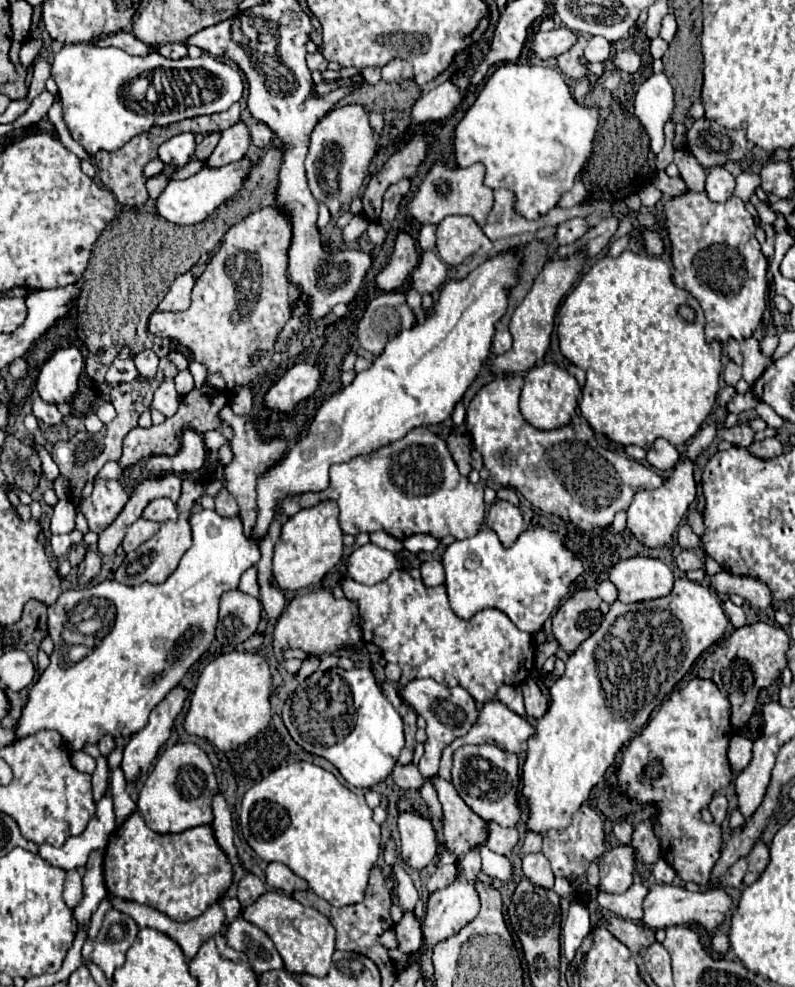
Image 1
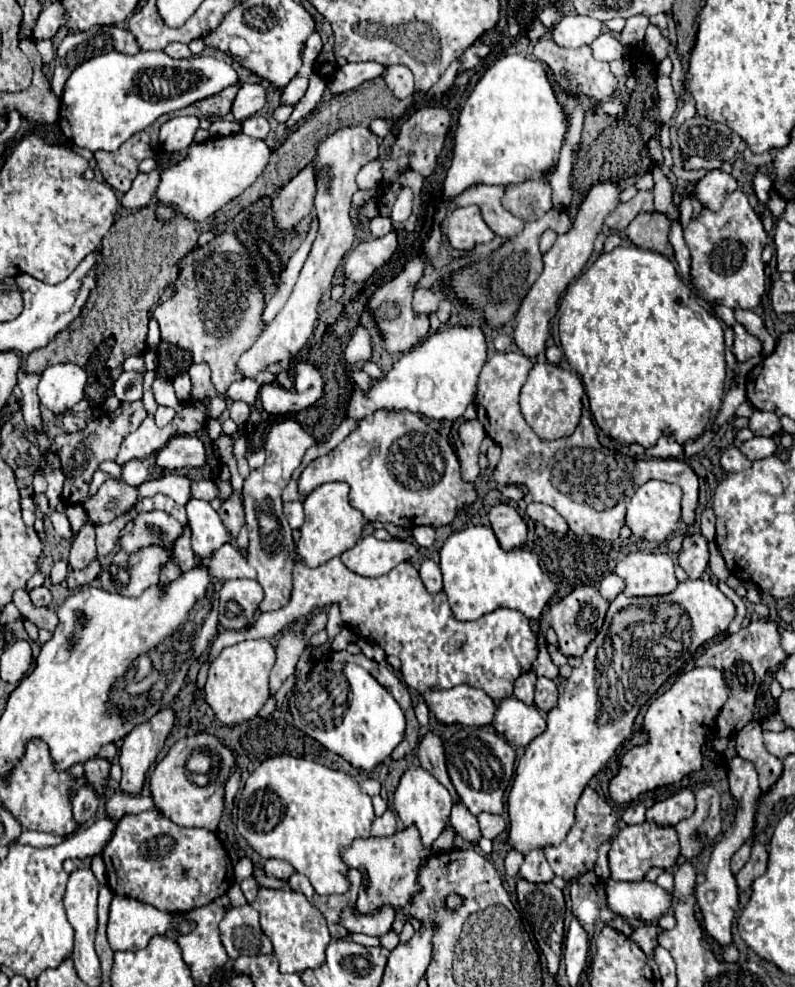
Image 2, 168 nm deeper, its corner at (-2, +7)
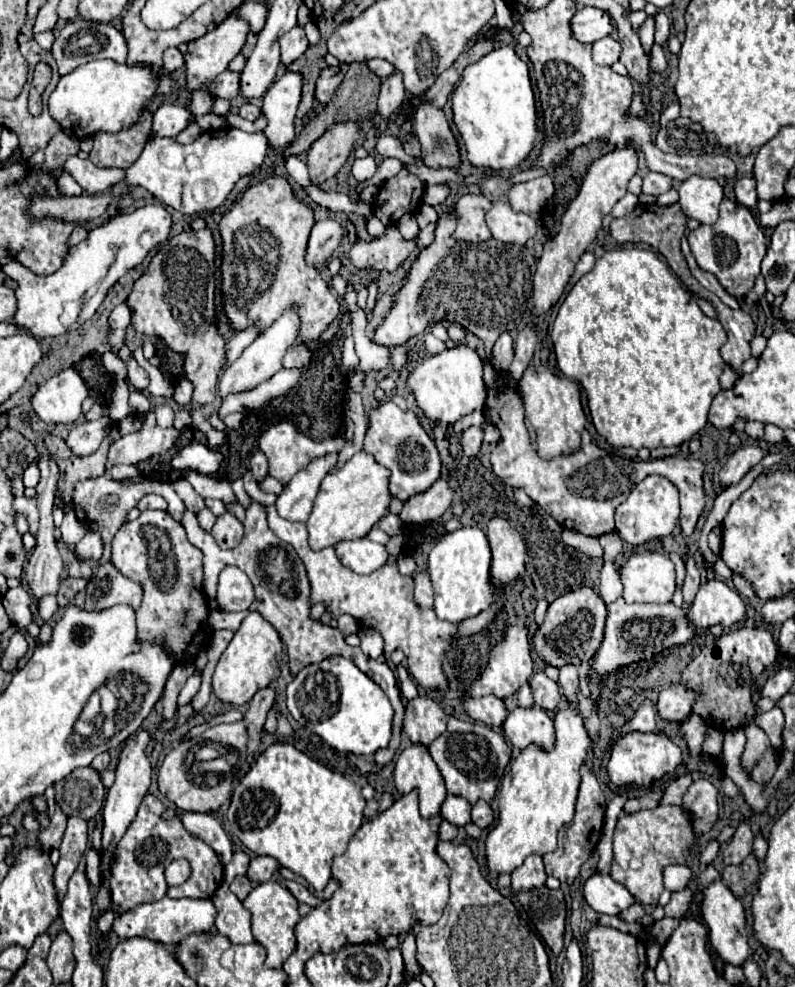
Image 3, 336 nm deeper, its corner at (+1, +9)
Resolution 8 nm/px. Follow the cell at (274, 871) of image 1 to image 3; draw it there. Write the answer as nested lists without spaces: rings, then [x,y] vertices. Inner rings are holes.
[[[255,857],[251,859],[249,863],[249,869],[247,869],[247,877],[253,881],[253,883],[265,883],[273,877],[275,871],[279,871],[279,861],[273,859],[273,857]]]

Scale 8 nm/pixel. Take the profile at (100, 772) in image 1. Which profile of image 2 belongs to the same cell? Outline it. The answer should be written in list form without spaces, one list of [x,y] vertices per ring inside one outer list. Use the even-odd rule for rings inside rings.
[[[84,785],[82,789],[78,789],[78,793],[72,799],[72,815],[74,815],[74,821],[78,825],[88,825],[92,821],[92,817],[96,815],[100,801],[102,799],[98,797],[98,793],[90,785]]]

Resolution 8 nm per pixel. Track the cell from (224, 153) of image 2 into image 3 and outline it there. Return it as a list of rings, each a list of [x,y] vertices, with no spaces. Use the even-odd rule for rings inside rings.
[[[233,127],[205,131],[191,145],[181,145],[175,139],[151,137],[137,163],[127,169],[125,181],[145,187],[153,197],[183,215],[213,211],[227,199],[241,177],[255,173],[263,165],[267,147],[269,141],[263,131],[245,133]]]

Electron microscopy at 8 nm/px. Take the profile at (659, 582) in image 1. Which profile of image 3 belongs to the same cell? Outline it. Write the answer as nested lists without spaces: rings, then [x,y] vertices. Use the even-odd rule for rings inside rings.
[[[635,553],[621,563],[627,603],[669,603],[675,591],[675,565],[661,553]]]

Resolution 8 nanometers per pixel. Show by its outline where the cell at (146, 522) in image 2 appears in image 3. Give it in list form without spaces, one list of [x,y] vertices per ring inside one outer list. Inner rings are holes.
[[[143,511],[135,521],[123,523],[123,527],[113,537],[113,557],[111,557],[113,565],[123,575],[137,579],[145,591],[143,603],[137,609],[137,633],[141,635],[141,639],[161,639],[169,647],[177,663],[195,659],[201,645],[205,645],[211,637],[211,629],[207,623],[209,607],[205,605],[207,597],[205,591],[201,589],[201,581],[203,581],[201,559],[203,559],[201,551],[187,541],[183,525],[165,511]]]

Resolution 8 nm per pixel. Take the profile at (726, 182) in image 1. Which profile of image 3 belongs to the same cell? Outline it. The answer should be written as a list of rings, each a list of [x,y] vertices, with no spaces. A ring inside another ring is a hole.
[[[689,177],[679,185],[679,205],[685,217],[693,217],[699,223],[715,223],[719,203],[723,199],[723,187],[717,179]]]

